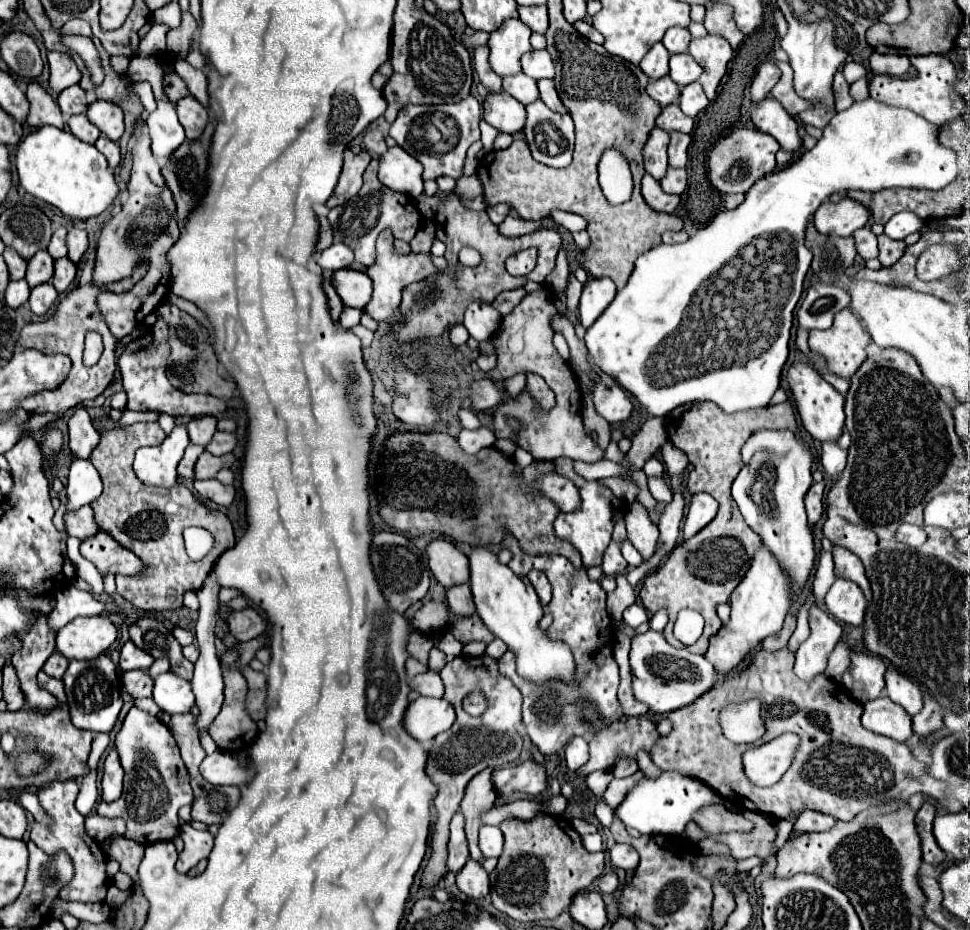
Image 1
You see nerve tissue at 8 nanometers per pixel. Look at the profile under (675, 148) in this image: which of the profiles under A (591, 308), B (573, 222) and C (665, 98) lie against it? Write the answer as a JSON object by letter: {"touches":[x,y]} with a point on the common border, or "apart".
{"A":"apart","B":"apart","C":"apart"}

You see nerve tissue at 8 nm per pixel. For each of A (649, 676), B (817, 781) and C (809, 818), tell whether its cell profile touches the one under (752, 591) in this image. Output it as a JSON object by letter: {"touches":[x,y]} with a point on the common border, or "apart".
{"A":{"touches":[712,663]},"B":{"touches":[727,673]},"C":"apart"}

